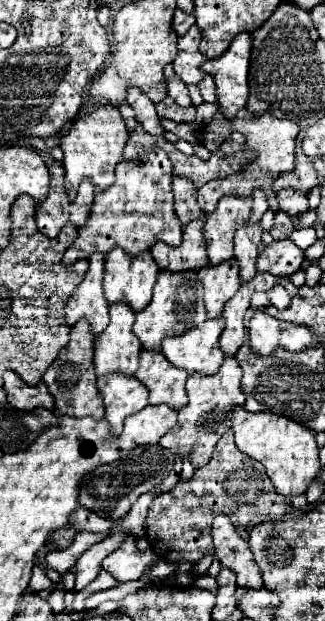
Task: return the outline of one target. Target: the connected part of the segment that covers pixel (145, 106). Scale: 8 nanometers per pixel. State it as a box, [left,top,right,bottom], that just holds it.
[127,88,165,136]

